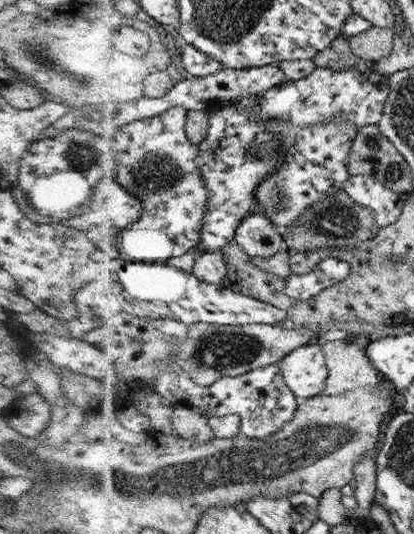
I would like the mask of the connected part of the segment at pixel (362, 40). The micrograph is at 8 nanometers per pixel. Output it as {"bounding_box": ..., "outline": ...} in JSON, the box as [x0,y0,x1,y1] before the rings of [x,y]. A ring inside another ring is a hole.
{"bounding_box":[350,27,394,65],"outline":[[[371,27],[371,30],[350,39],[351,51],[364,65],[377,63],[394,50],[394,32],[391,28]]]}

